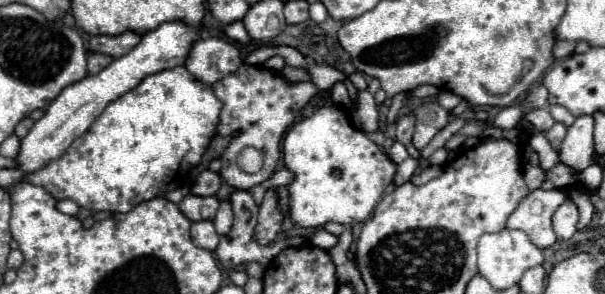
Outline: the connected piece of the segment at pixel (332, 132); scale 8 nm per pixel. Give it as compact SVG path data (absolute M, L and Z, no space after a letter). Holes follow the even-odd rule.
M338 106L318 108L318 110L314 112L314 116L296 122L296 124L286 132L286 138L284 138L284 164L286 164L286 168L290 168L290 170L294 172L294 182L288 186L288 188L290 188L290 218L292 218L298 226L302 226L302 228L320 228L320 226L324 226L326 222L332 222L332 220L334 220L334 222L340 222L340 224L344 224L344 226L352 226L352 224L358 224L358 222L366 222L368 216L372 214L374 206L376 206L376 204L380 202L380 198L384 196L386 188L392 186L392 176L394 176L394 170L396 170L394 162L392 162L372 140L368 140L364 132L356 130L356 128L352 126L352 122L350 122L350 114L348 114L346 110L342 110L342 108L338 108ZM334 170L338 170L340 176L334 176Z

